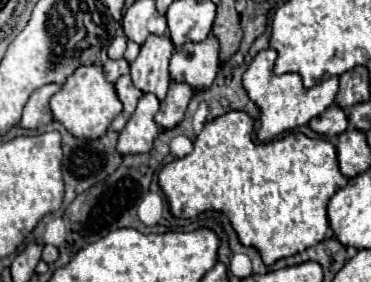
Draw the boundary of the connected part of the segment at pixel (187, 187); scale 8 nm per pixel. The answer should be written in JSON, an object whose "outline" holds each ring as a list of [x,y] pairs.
{"outline":[[[228,112],[212,122],[194,140],[194,150],[166,164],[158,174],[158,184],[168,198],[170,214],[174,218],[194,218],[206,210],[222,212],[238,234],[244,246],[254,246],[262,262],[272,266],[280,258],[304,252],[324,240],[328,232],[326,206],[334,192],[346,186],[336,160],[336,148],[320,138],[306,138],[304,134],[288,134],[282,140],[258,142],[254,138],[254,122],[246,112]]]}

